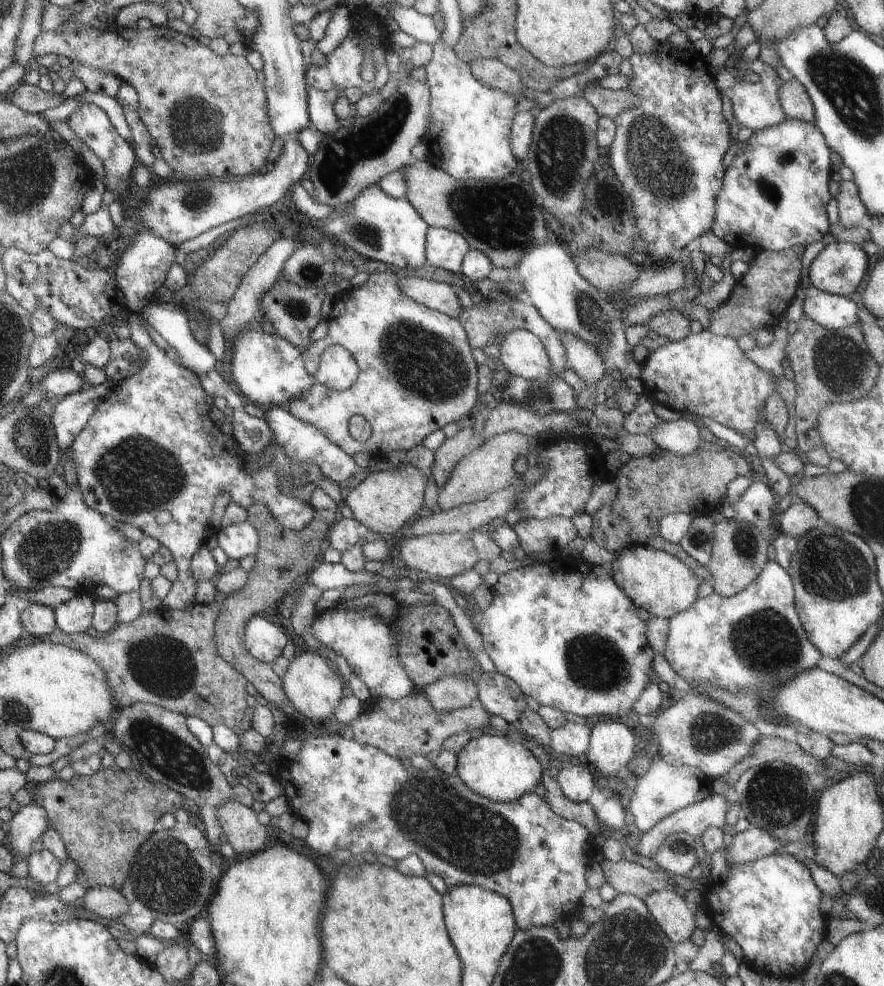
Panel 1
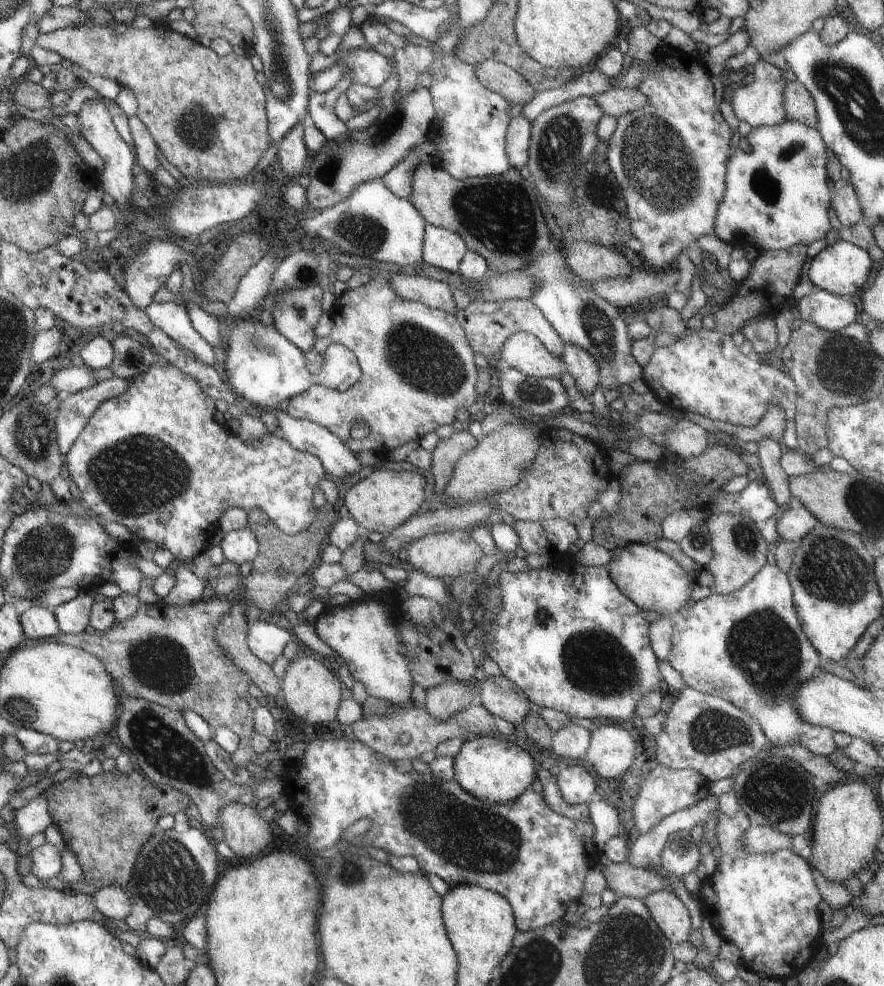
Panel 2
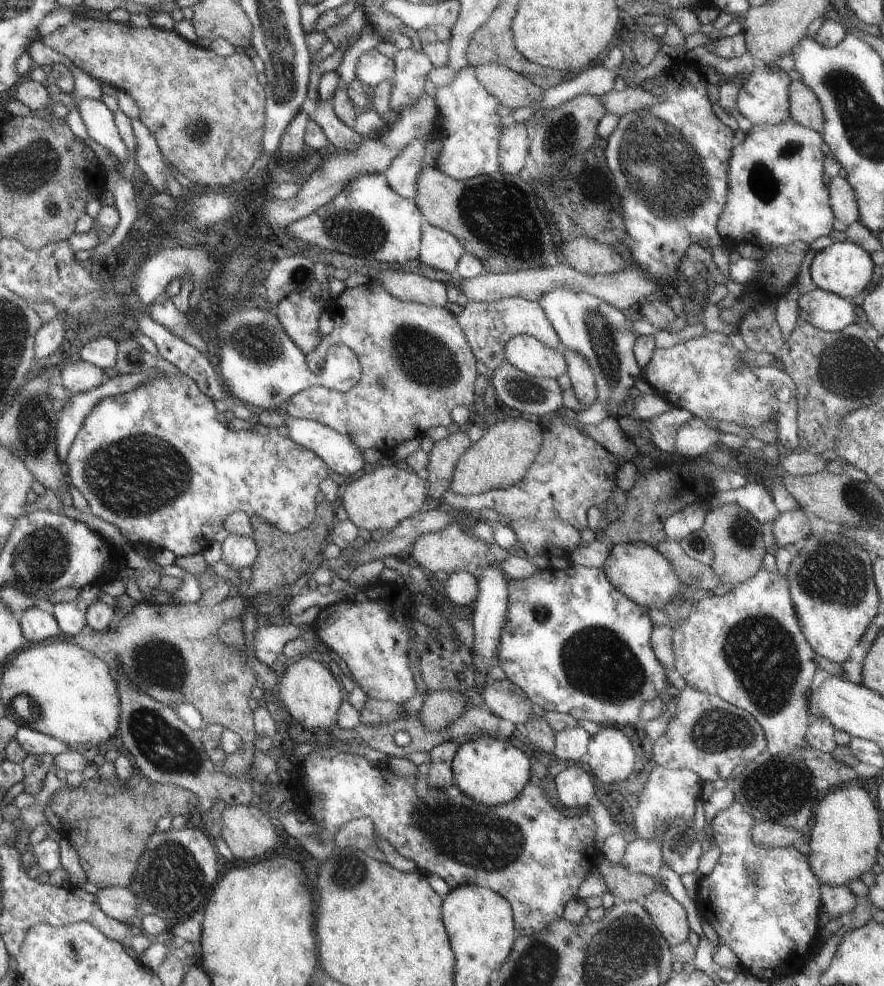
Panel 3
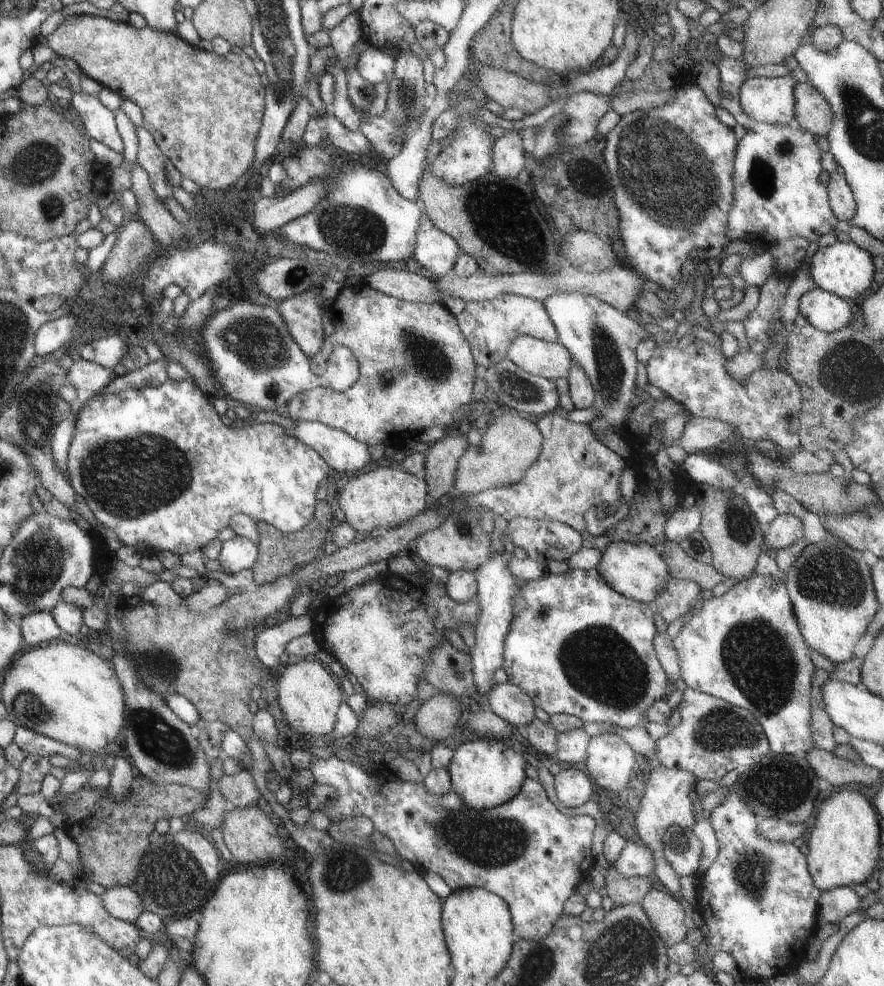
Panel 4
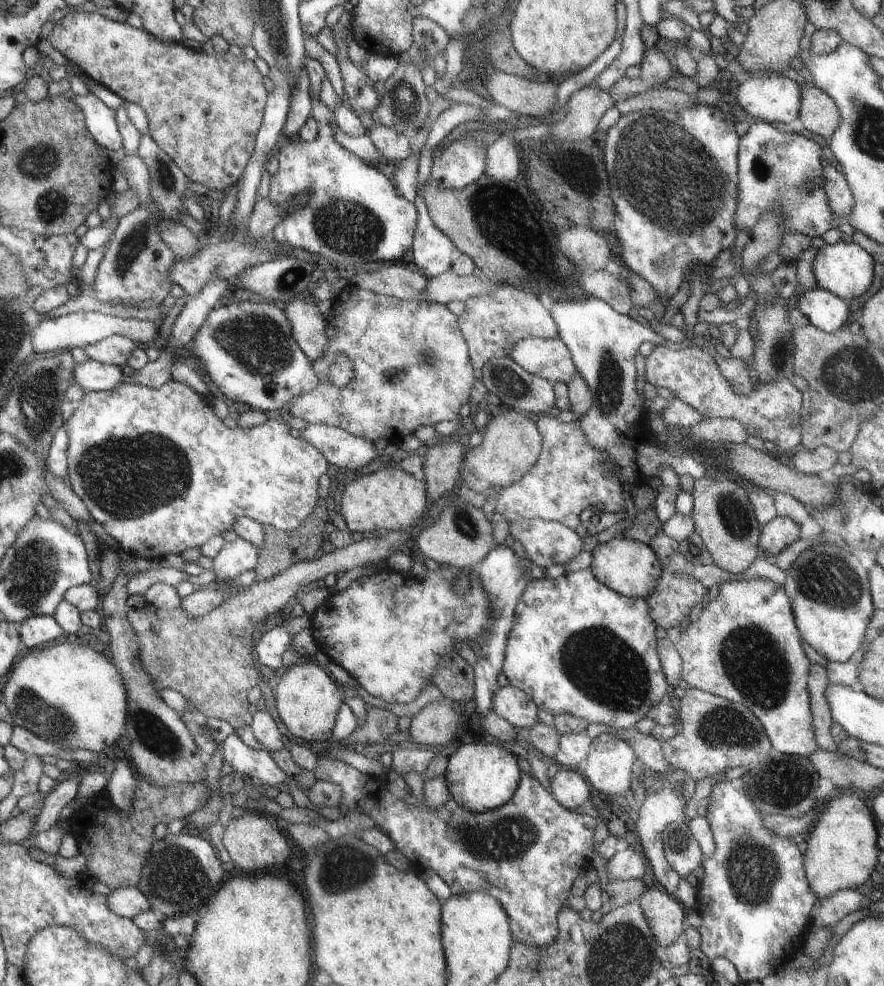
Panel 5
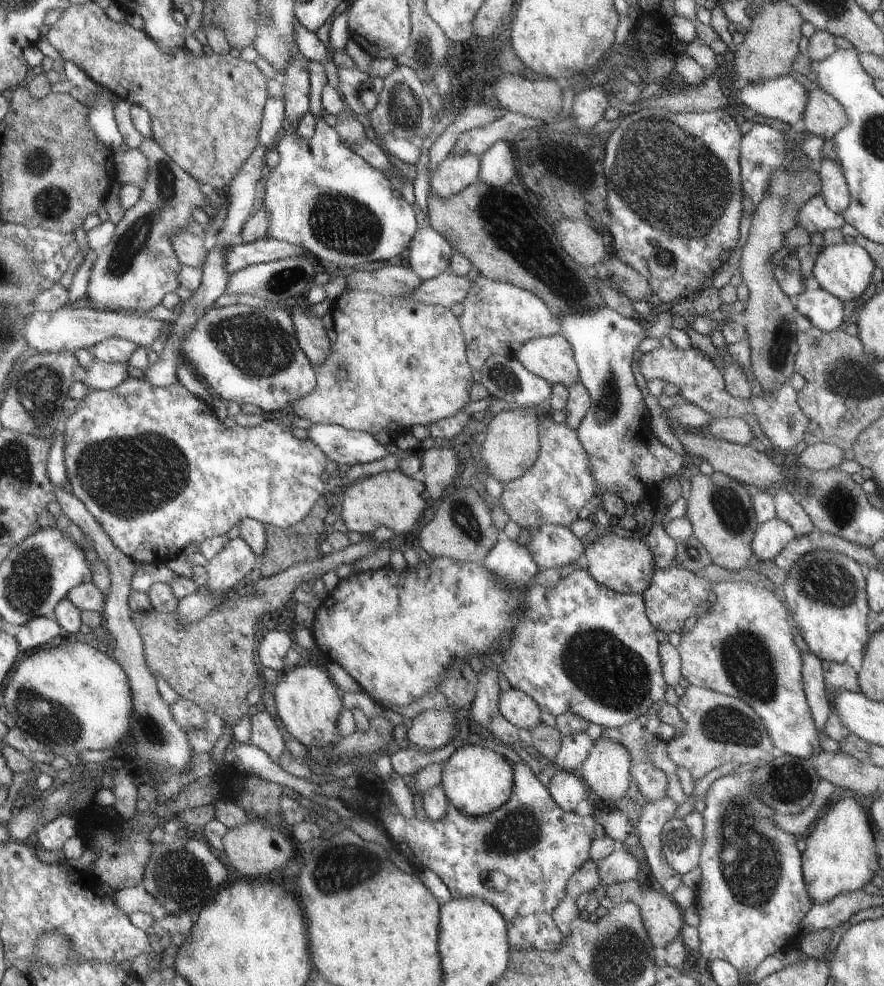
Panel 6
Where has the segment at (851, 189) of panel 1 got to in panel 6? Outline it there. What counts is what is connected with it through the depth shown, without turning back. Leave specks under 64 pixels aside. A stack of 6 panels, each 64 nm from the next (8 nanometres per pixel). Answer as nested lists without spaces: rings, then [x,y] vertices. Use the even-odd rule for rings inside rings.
[[[829,156],[829,158],[821,158],[821,166],[817,174],[821,184],[819,196],[823,196],[825,206],[835,214],[843,214],[849,204],[849,190],[843,178],[843,170],[837,168]]]

